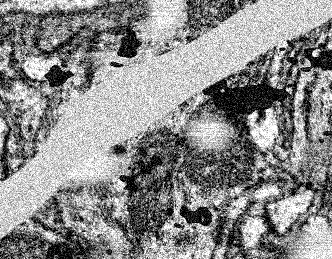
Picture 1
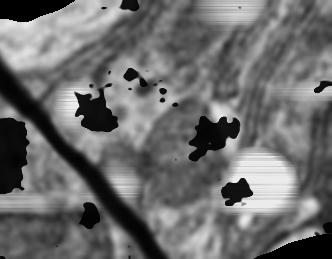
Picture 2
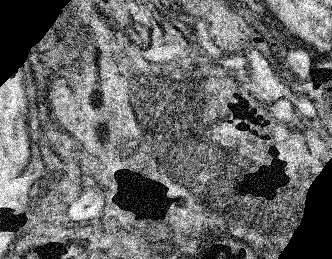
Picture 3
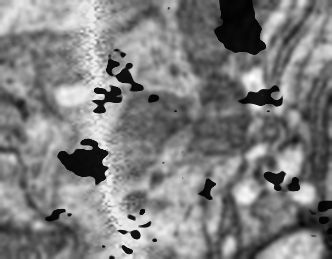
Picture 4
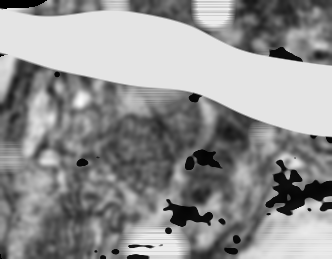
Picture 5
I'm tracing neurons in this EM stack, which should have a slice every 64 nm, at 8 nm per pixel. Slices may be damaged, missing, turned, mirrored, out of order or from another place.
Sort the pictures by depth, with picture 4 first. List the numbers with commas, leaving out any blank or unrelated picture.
4, 1, 2, 3, 5

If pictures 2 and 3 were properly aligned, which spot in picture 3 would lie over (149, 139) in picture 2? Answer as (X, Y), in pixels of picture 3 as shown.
(137, 118)

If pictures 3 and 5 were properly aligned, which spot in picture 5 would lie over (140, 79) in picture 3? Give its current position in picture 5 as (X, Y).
(140, 188)

